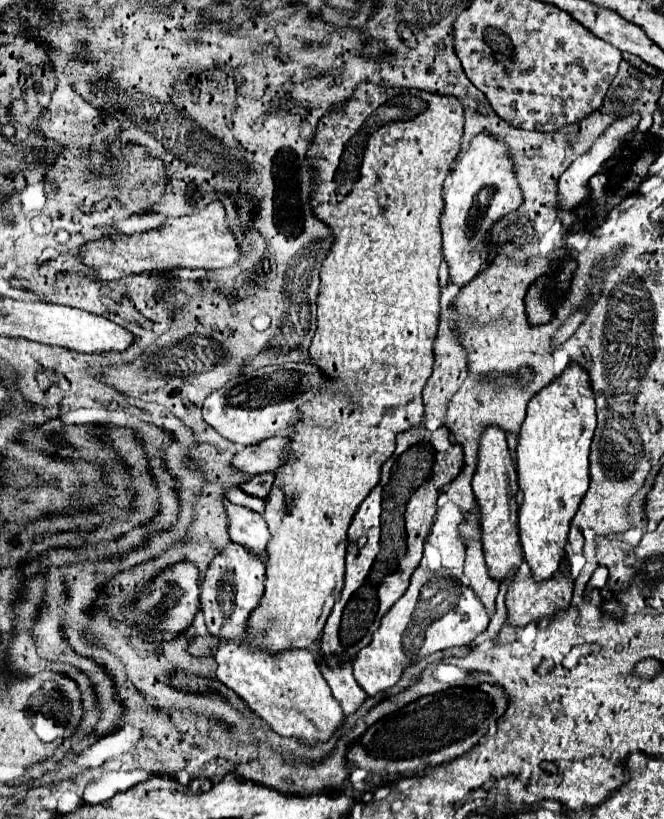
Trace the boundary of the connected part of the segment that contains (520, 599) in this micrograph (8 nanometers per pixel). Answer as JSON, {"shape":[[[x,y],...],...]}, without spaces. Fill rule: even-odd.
{"shape":[[[563,560],[563,564],[559,566],[559,572],[555,572],[551,580],[531,580],[531,574],[527,578],[519,578],[513,584],[509,584],[509,592],[505,600],[509,622],[513,626],[525,626],[531,620],[545,618],[553,610],[565,610],[569,606],[571,594],[573,594],[573,578],[571,578],[567,560]]]}

